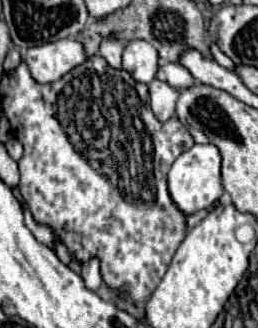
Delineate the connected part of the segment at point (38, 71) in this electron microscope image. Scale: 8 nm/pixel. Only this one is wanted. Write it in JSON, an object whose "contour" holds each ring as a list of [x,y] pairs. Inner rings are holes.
{"contour":[[[74,38],[56,40],[54,44],[42,44],[26,52],[26,64],[30,68],[30,74],[40,84],[56,82],[86,60],[88,56],[84,44]]]}

